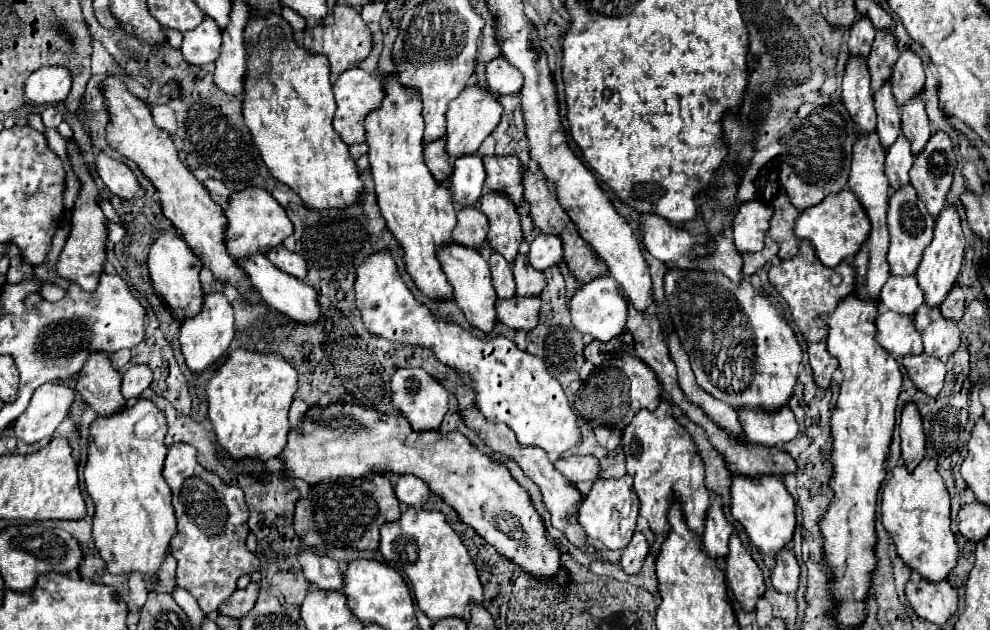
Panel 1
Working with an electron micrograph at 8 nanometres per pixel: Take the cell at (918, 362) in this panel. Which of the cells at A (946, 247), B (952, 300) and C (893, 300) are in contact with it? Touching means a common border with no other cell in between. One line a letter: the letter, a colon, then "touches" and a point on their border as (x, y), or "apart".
A: apart
B: apart
C: apart

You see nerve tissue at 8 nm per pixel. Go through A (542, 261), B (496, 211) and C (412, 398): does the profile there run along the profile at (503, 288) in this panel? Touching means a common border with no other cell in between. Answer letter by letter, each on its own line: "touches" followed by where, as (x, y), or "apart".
A: apart
B: touches (502, 255)
C: apart

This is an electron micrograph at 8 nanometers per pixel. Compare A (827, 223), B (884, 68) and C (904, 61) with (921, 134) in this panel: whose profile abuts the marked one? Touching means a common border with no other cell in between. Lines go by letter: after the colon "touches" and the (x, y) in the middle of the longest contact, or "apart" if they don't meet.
A: apart
B: apart
C: touches (910, 99)

